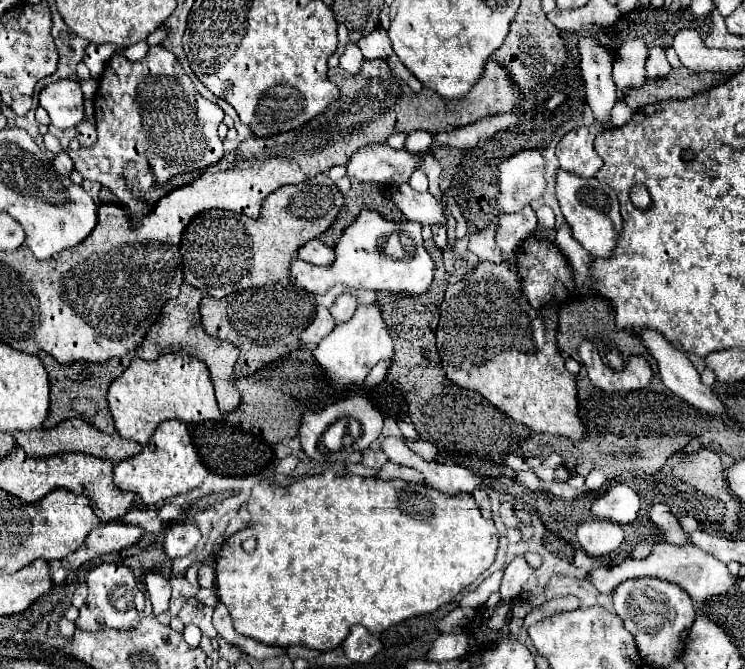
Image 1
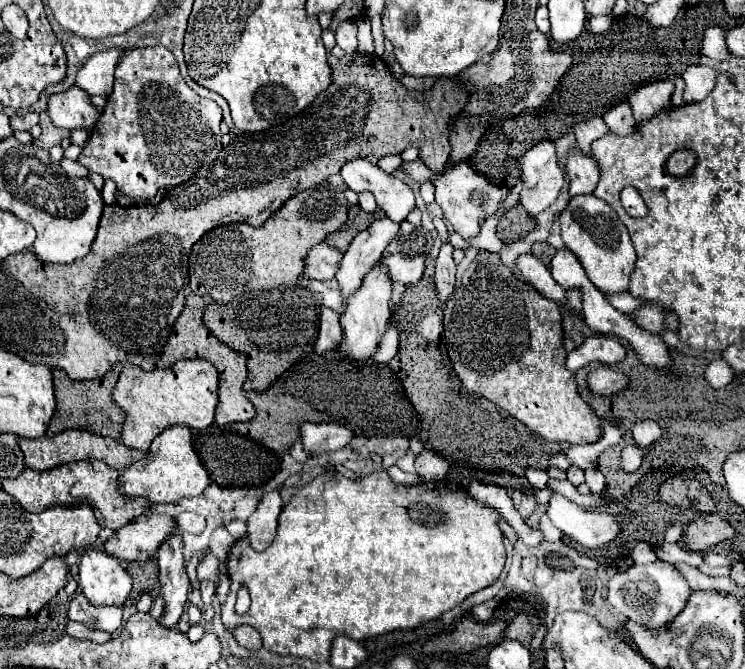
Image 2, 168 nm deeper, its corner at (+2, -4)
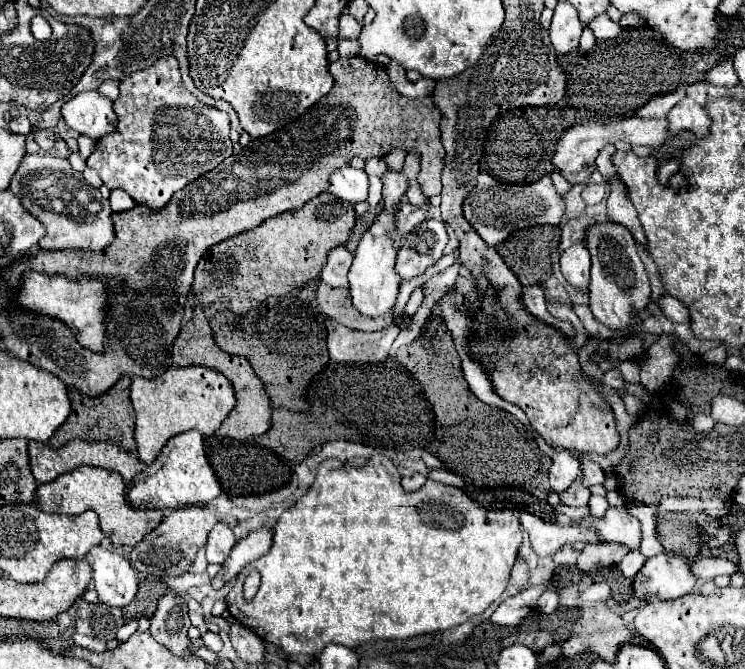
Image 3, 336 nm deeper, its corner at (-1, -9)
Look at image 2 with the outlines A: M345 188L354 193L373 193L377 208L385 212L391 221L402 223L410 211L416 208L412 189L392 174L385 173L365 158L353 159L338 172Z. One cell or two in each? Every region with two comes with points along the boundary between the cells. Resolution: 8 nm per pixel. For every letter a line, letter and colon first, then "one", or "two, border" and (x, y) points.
A: one

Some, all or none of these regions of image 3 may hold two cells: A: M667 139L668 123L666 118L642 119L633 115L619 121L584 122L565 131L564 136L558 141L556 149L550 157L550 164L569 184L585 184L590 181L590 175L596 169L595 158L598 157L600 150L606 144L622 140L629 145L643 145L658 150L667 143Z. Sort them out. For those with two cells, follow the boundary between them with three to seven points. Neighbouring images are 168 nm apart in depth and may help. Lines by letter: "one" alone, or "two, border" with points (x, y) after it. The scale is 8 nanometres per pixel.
A: one

